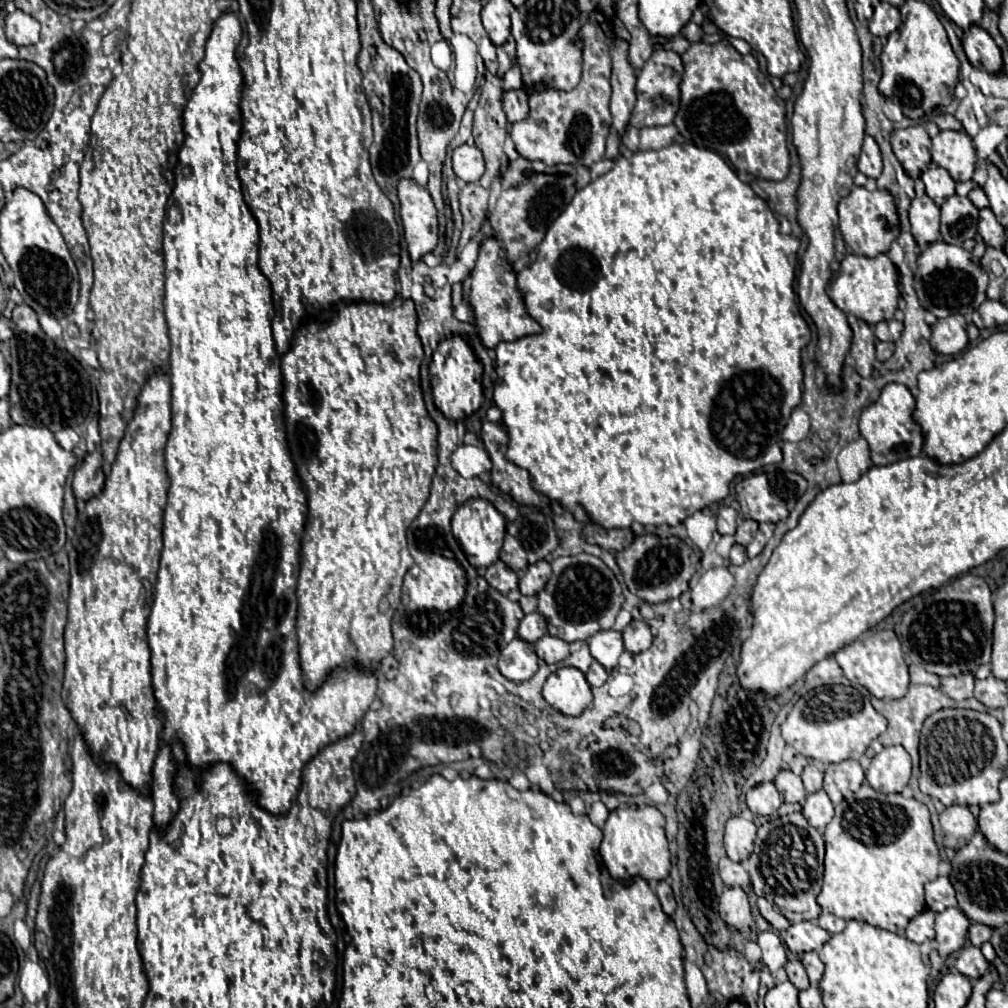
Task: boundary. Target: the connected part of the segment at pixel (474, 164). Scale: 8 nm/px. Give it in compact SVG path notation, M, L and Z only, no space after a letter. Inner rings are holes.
M470 145L456 147L452 153L452 167L454 167L456 177L460 177L466 183L480 179L484 173L482 151L476 147L470 147Z

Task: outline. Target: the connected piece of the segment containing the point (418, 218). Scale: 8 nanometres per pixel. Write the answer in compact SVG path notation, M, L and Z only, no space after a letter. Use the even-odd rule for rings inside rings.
M402 179L398 183L398 197L410 259L420 261L426 253L434 251L438 243L438 217L434 201L428 189L416 185L412 179Z

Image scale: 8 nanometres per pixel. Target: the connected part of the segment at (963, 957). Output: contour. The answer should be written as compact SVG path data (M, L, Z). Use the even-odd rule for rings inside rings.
M970 945L970 947L964 947L964 949L958 953L954 967L956 967L962 975L966 975L968 979L978 979L980 975L986 973L988 961L984 959L984 955L980 953L978 947L972 947L972 945Z

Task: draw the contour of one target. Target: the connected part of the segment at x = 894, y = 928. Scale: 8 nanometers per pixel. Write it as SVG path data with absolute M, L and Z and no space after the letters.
M862 783L850 803L844 801L836 805L836 815L824 831L824 843L826 869L818 905L836 917L860 919L896 935L904 935L908 921L926 909L924 885L938 877L940 853L934 843L928 807L916 799L904 799L902 795L878 793L868 783Z

